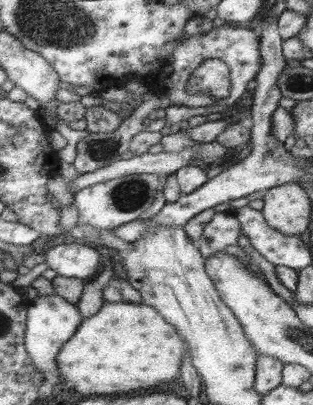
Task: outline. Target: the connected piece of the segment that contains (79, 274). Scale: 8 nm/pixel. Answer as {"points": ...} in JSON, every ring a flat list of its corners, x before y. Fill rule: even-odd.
{"points":[[67,243,67,245,55,245,44,253,44,263,47,268,53,269,56,275,74,277,84,281,95,275,95,269,99,265,99,253,96,249,85,243]]}

